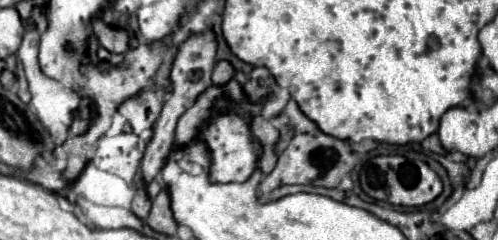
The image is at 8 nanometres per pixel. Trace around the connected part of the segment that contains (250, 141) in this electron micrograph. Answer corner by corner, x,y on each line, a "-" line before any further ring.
218,113
204,123
204,127
200,129
200,135
204,137
204,141
210,149
210,157
212,157
210,179
212,181
216,181
216,183
232,183
232,181
242,183
252,175
256,161
260,157
260,145
252,137
250,127
242,117
232,115
232,113

